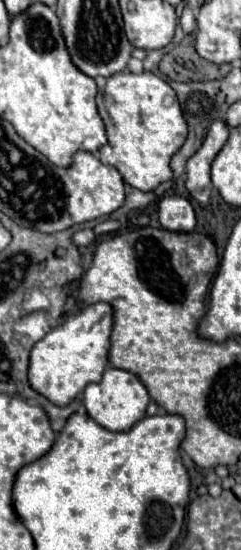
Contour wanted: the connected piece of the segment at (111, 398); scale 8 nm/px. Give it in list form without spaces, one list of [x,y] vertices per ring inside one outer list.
[[[109,367],[103,373],[101,383],[91,383],[85,389],[85,409],[89,417],[93,417],[99,425],[103,425],[109,431],[127,431],[131,429],[137,421],[145,417],[145,409],[149,405],[149,393],[143,387],[143,383],[129,371]]]

